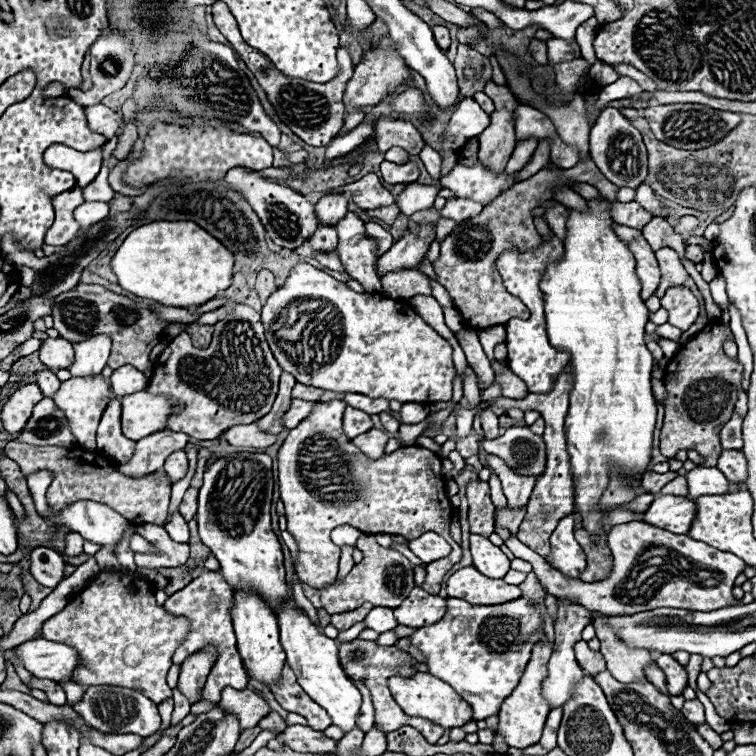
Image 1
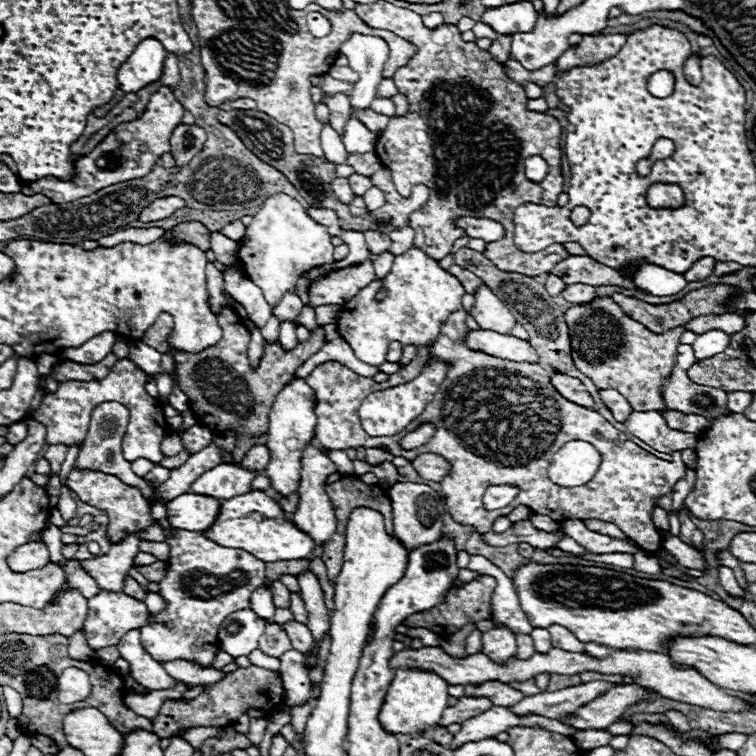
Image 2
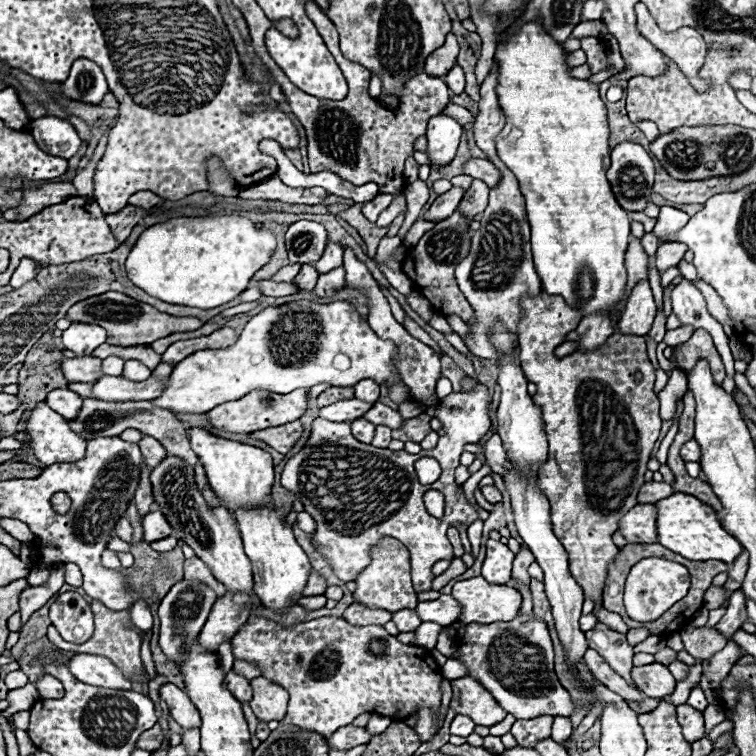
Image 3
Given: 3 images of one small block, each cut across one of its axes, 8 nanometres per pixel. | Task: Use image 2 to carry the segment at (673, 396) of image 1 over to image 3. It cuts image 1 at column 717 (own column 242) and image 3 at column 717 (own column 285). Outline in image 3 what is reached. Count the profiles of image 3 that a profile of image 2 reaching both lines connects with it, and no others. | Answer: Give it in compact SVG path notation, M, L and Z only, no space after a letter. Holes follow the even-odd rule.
M696 330L692 334L692 338L680 348L680 352L678 352L678 366L684 372L692 372L694 364L700 358L706 358L710 362L710 368L712 368L712 374L714 374L714 382L718 386L722 386L722 382L726 378L724 364L722 364L722 358L720 358L714 342L712 342L712 336L706 330Z

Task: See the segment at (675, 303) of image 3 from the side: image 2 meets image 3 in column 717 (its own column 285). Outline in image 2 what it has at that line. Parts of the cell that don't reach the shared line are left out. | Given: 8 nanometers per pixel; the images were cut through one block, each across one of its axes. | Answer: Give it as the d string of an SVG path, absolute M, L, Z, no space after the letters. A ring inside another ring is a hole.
M292 320L280 322L280 342L286 350L292 350L296 344L296 328L297 325Z

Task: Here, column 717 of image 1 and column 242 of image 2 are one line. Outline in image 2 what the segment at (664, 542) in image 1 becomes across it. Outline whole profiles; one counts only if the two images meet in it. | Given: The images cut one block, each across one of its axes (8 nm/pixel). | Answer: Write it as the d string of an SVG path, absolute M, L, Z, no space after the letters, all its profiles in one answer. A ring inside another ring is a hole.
M162 518L160 524L162 524L162 528L174 532L174 536L170 536L170 540L166 540L170 546L170 556L166 560L168 570L166 570L166 576L158 582L160 584L158 594L164 598L166 608L160 614L152 614L148 626L144 626L140 630L142 646L158 662L190 660L190 662L198 664L200 668L210 668L220 650L218 638L216 638L220 624L232 612L250 608L252 592L266 584L266 564L262 560L250 556L248 552L242 552L240 548L222 548L220 544L206 540L206 536L202 532L188 532L188 530L174 528L174 526L170 526L170 522L166 518Z

